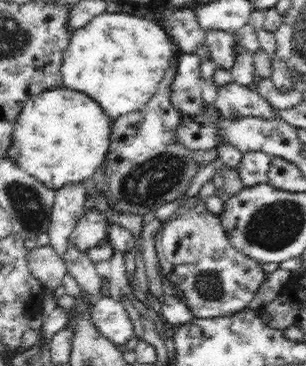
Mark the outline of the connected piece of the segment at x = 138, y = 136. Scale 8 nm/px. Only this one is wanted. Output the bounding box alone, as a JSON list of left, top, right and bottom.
[108,52,203,215]

